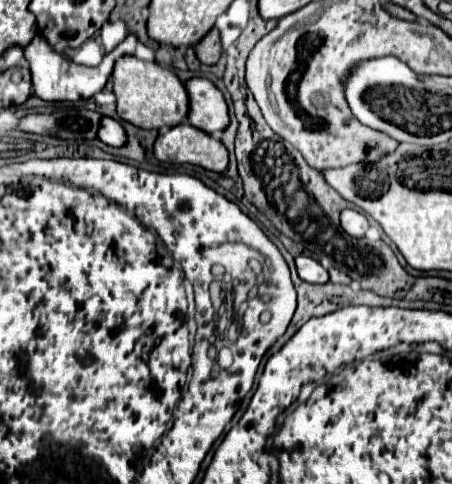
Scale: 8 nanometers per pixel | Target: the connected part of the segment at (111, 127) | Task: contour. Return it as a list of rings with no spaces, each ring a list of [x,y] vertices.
[[[105,116],[105,118],[101,120],[101,126],[99,126],[99,140],[105,142],[107,146],[121,148],[121,146],[125,146],[125,142],[127,142],[127,134],[125,134],[123,126],[121,126],[117,120]]]

